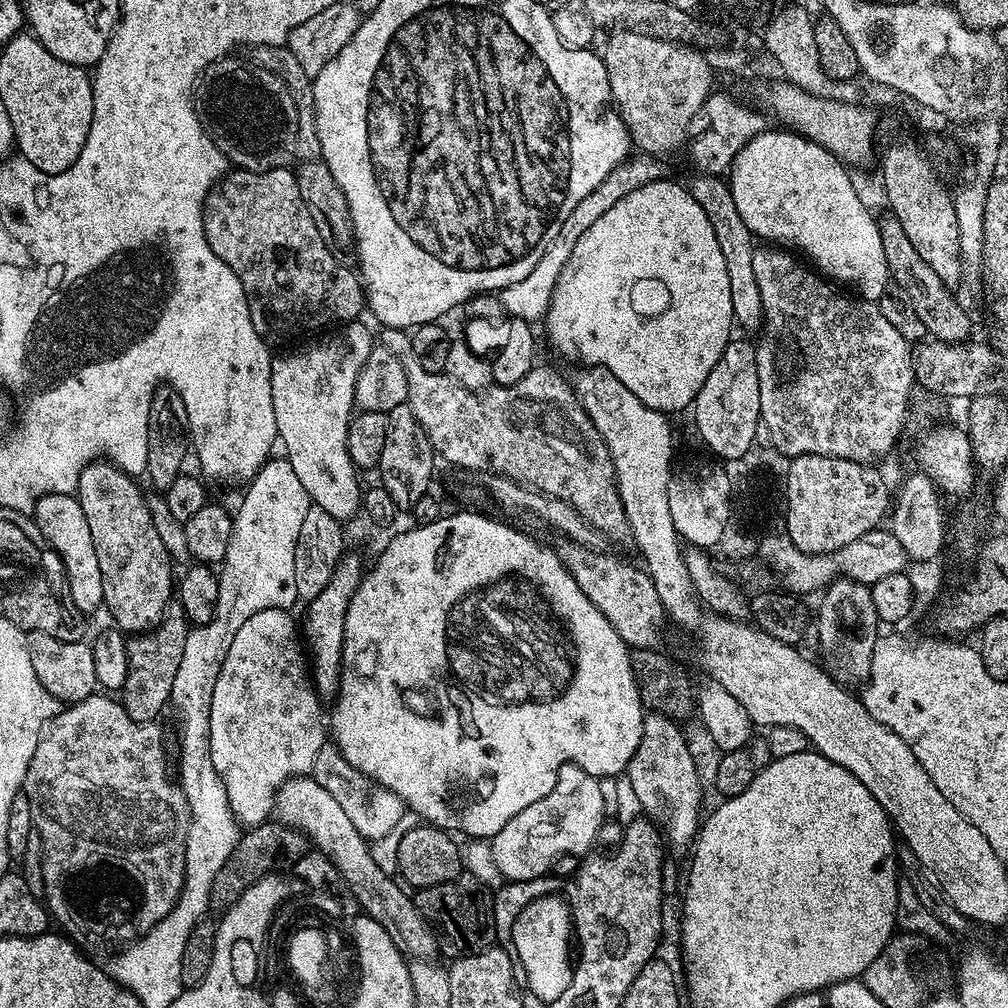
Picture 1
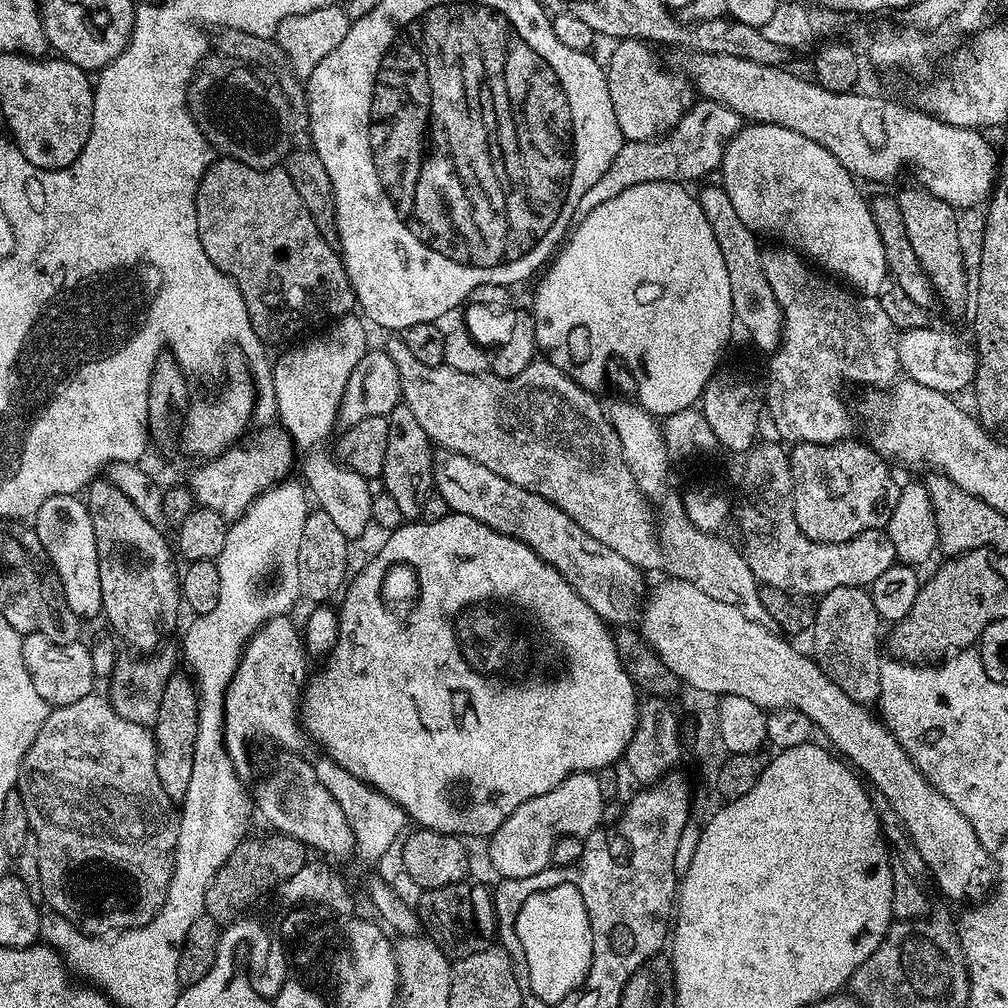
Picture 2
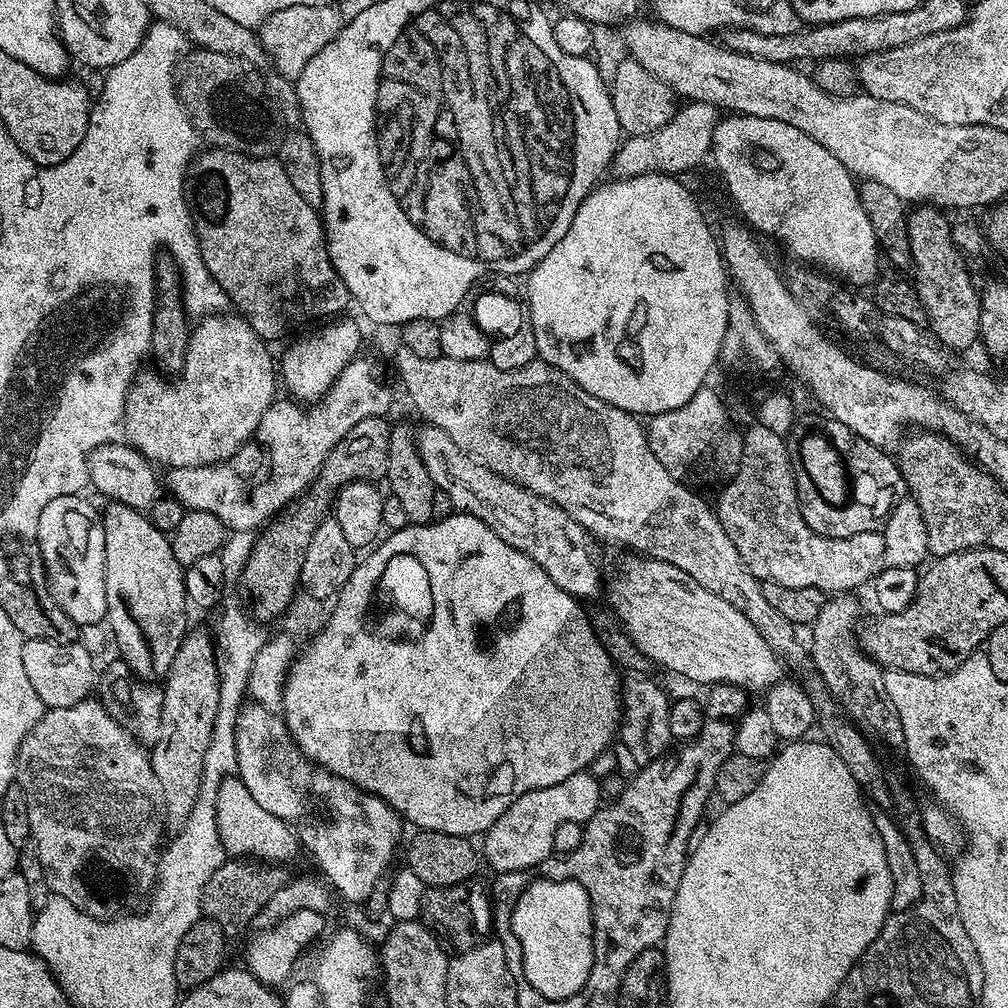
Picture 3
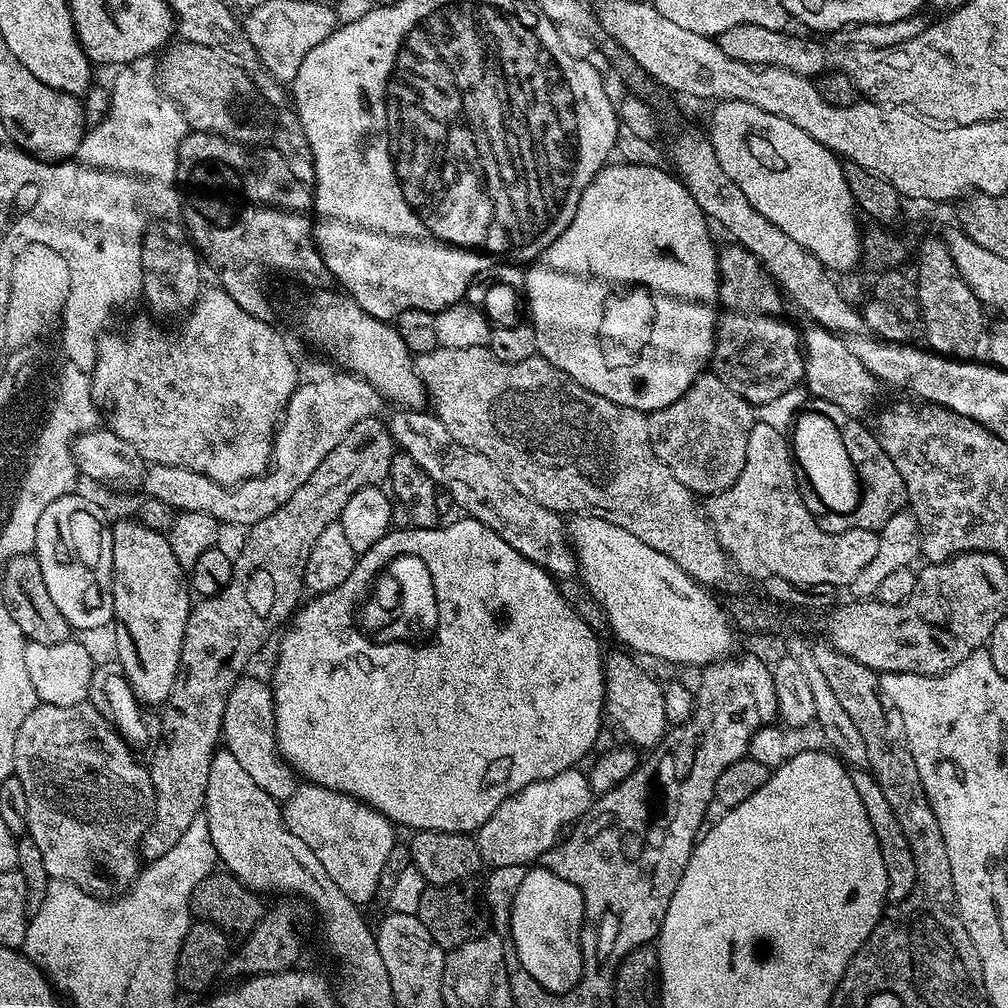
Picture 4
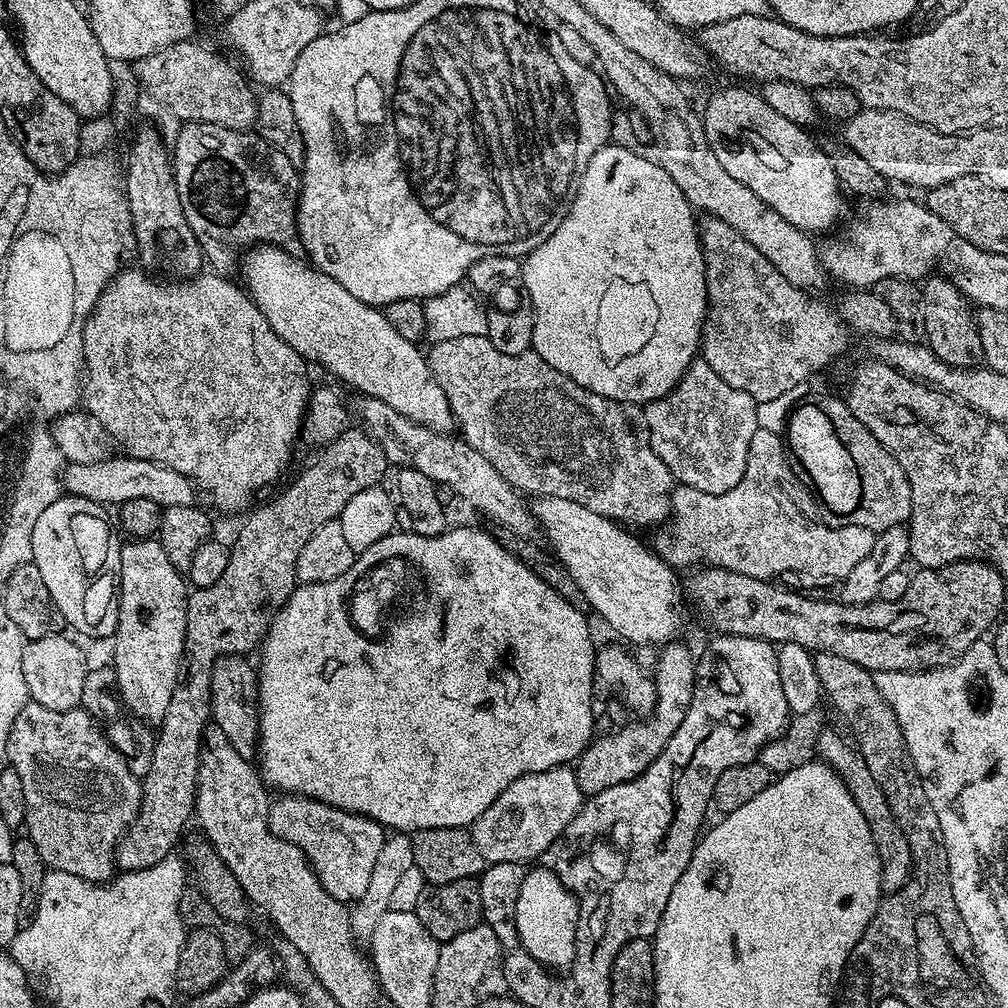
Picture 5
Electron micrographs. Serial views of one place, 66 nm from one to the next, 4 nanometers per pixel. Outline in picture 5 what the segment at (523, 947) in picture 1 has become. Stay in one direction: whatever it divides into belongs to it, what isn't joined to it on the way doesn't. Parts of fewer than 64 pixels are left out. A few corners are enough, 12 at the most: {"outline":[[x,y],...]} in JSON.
{"outline":[[540,864],[525,873],[515,926],[552,970],[576,956],[579,899]]}

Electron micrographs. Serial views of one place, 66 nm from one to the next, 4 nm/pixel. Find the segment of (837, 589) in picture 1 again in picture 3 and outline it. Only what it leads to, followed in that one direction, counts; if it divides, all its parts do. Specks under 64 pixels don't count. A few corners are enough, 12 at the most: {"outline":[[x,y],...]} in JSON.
{"outline":[[825,599],[810,664],[865,733],[900,750],[885,669],[860,647],[860,604]]}

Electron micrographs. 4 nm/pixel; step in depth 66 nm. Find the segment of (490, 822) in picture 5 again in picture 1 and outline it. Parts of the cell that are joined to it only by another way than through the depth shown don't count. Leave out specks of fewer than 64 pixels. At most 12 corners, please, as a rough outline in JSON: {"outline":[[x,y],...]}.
{"outline":[[561,768],[546,798],[491,837],[508,882],[587,857],[605,819],[597,777]]}

